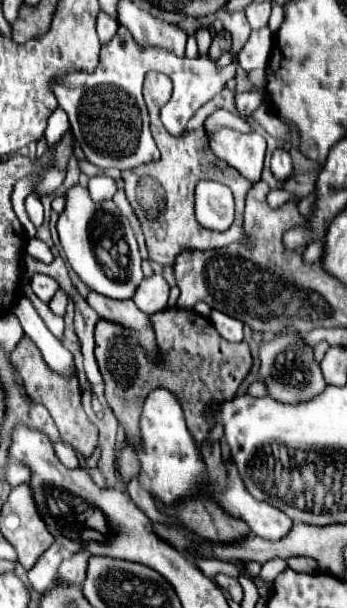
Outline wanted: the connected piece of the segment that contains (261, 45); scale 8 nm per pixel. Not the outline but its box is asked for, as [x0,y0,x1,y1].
[217,28,272,72]

